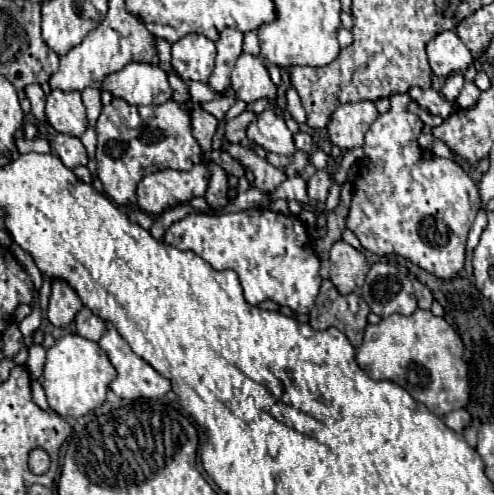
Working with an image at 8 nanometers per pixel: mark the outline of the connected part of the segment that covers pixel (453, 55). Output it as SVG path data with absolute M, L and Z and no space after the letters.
M454 31L438 33L426 47L428 61L438 77L448 77L454 73L464 73L472 63L472 53L458 39Z

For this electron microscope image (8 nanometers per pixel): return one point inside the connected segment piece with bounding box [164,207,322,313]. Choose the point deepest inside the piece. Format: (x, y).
(272, 253)

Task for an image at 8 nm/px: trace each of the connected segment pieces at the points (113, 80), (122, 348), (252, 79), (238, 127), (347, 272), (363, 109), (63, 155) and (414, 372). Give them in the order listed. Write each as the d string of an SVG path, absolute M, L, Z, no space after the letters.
M130 63L116 75L108 75L102 91L110 91L114 97L122 97L132 105L164 103L172 99L166 73L160 67L144 63Z
M106 323L106 329L104 329L104 335L102 339L98 341L98 345L106 351L110 363L114 365L114 369L118 371L118 377L110 383L110 389L122 397L122 399L158 399L162 395L166 395L170 391L170 381L166 377L162 377L150 363L146 363L142 357L138 357L130 345L118 335L118 331L114 329L112 323Z
M250 53L238 57L236 67L232 69L232 89L236 91L236 97L246 103L276 97L276 85L272 83L266 65L260 57Z
M244 111L244 113L240 113L238 117L226 121L226 133L224 133L224 135L226 135L226 139L228 139L230 143L240 143L240 145L244 145L244 147L250 147L258 156L265 158L267 151L250 142L246 135L246 129L248 129L248 125L250 125L254 119L256 119L256 113L254 113L254 111Z
M338 241L330 251L330 281L340 295L354 293L362 287L368 267L366 257L346 241Z
M372 101L346 103L332 113L332 121L326 129L332 143L338 145L342 151L348 151L354 147L362 147L364 135L376 121L376 117L378 111Z
M58 133L56 139L54 139L54 149L56 149L60 161L62 161L68 169L74 169L74 167L78 167L78 165L86 165L86 163L88 163L86 149L84 149L84 145L80 143L78 137Z
M416 309L412 315L394 313L376 325L368 323L364 341L356 353L356 363L372 379L388 379L404 387L438 417L444 417L454 407L464 407L470 399L464 343L454 325L426 309Z

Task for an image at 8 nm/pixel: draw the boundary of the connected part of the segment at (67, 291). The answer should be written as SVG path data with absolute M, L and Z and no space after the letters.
M62 279L52 281L52 295L48 305L48 319L56 327L66 327L74 321L76 313L82 309L82 301L78 293Z

